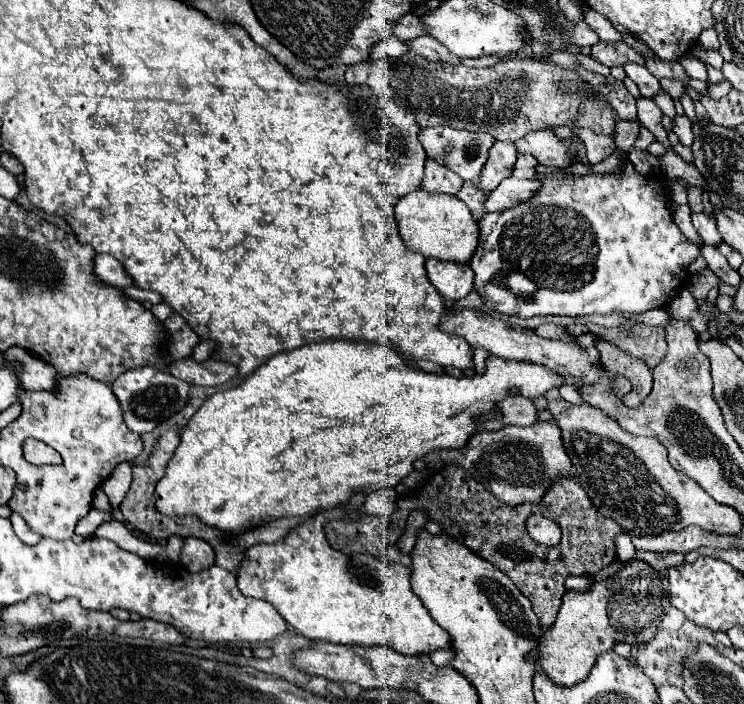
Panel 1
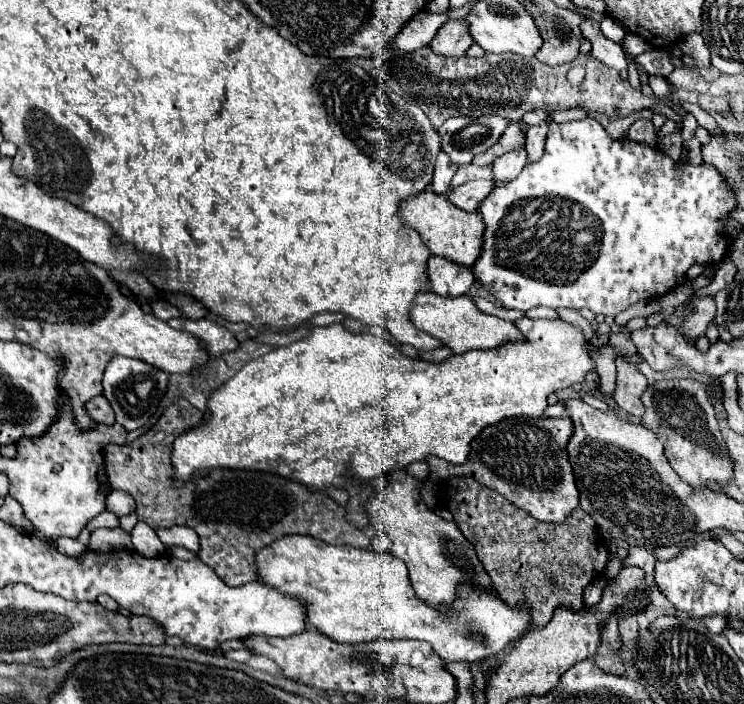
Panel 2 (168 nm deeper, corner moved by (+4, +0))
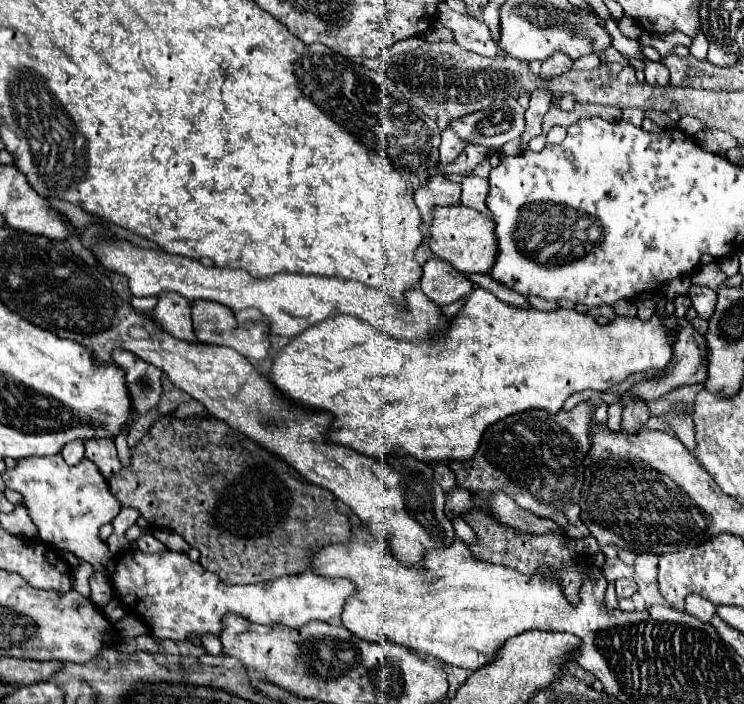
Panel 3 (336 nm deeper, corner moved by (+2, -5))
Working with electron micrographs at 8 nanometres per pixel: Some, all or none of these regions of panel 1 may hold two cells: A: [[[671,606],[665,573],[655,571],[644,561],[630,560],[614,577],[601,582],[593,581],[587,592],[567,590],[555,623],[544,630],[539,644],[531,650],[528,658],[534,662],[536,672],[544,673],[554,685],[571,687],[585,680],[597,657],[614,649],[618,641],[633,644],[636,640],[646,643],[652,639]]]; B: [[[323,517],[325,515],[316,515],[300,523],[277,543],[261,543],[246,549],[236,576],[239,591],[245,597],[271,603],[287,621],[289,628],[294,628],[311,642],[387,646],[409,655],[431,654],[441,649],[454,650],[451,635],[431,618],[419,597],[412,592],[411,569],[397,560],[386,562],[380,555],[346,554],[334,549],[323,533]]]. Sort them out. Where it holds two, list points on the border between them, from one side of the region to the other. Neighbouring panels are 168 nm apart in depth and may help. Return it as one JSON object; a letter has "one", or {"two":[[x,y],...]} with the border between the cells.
{"A":"one","B":"one"}

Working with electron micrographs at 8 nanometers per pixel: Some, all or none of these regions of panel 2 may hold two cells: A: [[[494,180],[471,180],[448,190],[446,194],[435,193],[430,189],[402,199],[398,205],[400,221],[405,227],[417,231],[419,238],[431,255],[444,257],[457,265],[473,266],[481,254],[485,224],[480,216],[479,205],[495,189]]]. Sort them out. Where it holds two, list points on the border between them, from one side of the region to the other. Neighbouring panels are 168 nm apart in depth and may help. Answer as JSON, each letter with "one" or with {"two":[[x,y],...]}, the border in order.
{"A":{"two":[[446,194],[446,198],[460,208],[469,212],[477,212]]}}

